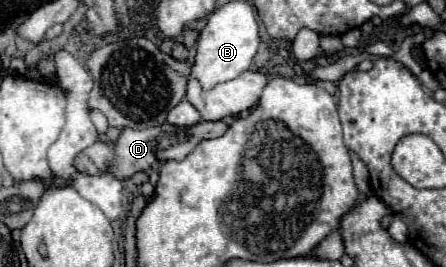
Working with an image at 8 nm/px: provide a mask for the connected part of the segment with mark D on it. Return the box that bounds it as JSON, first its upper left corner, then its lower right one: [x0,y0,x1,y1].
[75,121,227,181]

